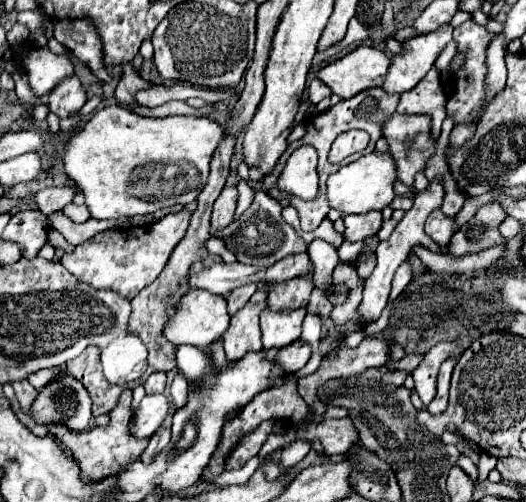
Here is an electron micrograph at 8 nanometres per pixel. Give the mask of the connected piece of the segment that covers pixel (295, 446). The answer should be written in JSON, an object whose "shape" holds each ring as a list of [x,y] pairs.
{"shape":[[[295,440],[293,444],[289,444],[285,450],[283,450],[283,456],[281,456],[281,466],[295,466],[297,462],[303,460],[303,456],[309,452],[309,444],[303,442],[303,440]]]}

